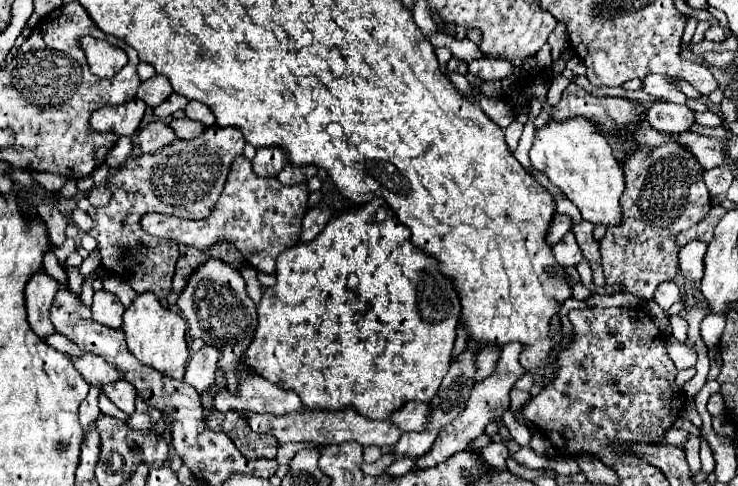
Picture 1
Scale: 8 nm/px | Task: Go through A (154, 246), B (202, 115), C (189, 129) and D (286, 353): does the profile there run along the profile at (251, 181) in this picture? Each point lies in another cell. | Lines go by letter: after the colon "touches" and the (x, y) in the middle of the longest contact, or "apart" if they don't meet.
A: touches (184, 218)
B: apart
C: apart
D: touches (280, 254)

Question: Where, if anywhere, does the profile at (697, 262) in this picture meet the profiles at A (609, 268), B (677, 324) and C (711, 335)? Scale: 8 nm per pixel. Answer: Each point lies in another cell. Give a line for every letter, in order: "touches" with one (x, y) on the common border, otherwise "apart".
A: touches (678, 258)
B: apart
C: apart

